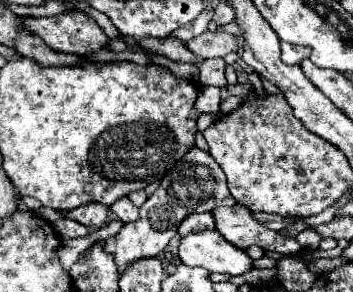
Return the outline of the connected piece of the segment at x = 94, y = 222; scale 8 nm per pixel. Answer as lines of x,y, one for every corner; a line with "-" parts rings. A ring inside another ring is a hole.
81,205
79,209
73,209
65,215
85,227
103,227
107,223
107,213
107,205

